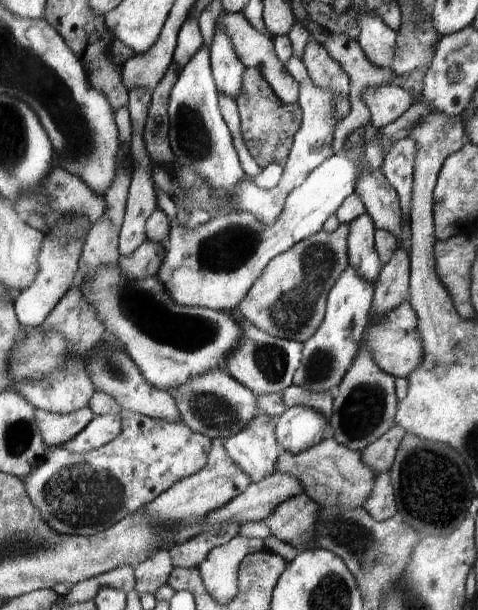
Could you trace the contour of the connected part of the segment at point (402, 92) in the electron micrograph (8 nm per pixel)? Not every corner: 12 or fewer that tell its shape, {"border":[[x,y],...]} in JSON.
{"border":[[392,84],[364,94],[377,129],[415,104],[412,90]]}

